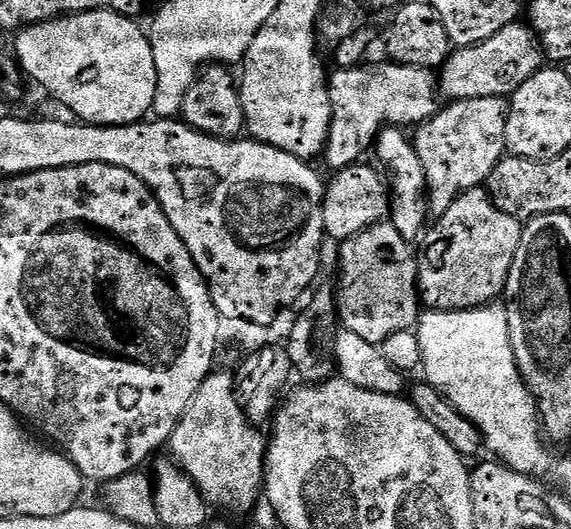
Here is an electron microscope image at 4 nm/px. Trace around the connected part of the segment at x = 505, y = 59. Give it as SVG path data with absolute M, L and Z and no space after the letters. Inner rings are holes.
M517 20L506 24L502 32L494 32L490 40L482 40L473 46L461 46L453 49L448 55L444 65L438 70L438 90L441 95L448 97L449 103L461 102L462 100L478 100L479 98L503 98L507 99L515 90L522 88L534 72L538 72L545 65L546 55L536 37L532 33L531 26Z

